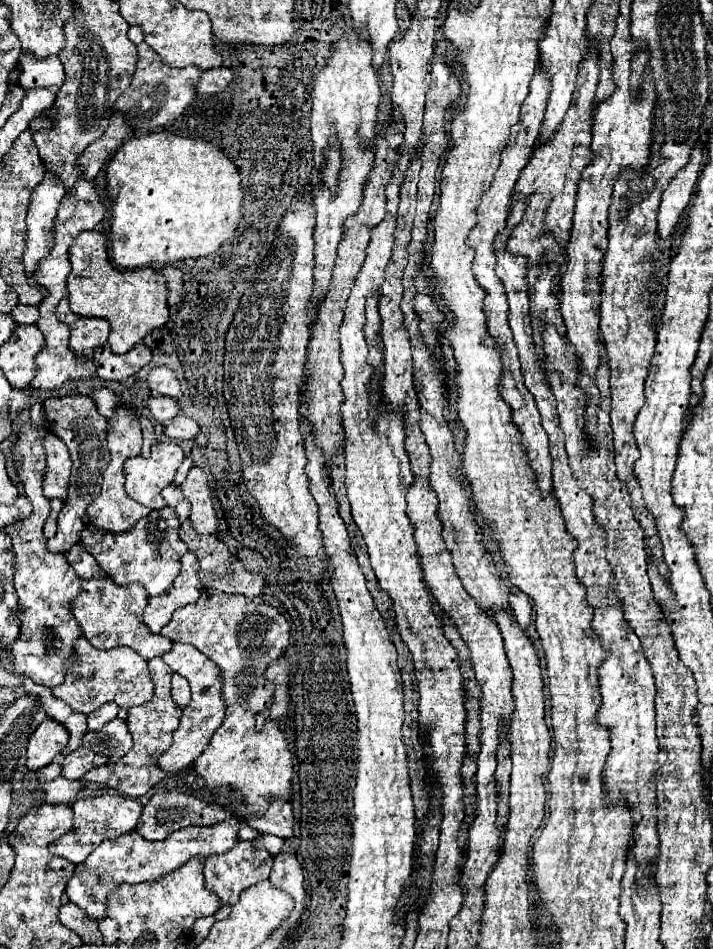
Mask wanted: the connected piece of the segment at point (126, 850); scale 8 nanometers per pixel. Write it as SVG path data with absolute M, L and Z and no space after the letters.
M228 817L212 827L186 827L174 831L172 835L168 835L168 839L156 843L146 841L138 831L130 831L118 839L100 843L84 863L76 865L76 871L66 885L66 895L82 911L86 911L90 919L100 921L106 911L108 895L116 887L120 887L122 883L144 883L144 881L160 879L198 855L206 857L206 855L230 851L238 843L236 839L238 829L240 829L240 819Z

